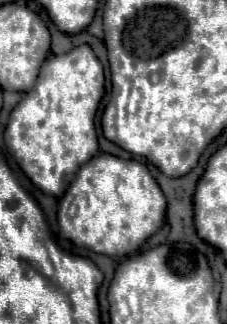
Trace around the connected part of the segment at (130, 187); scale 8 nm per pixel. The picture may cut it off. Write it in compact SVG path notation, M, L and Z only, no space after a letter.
M97 154L77 172L65 196L59 200L59 234L75 246L121 258L137 252L161 228L165 210L167 198L143 162Z

